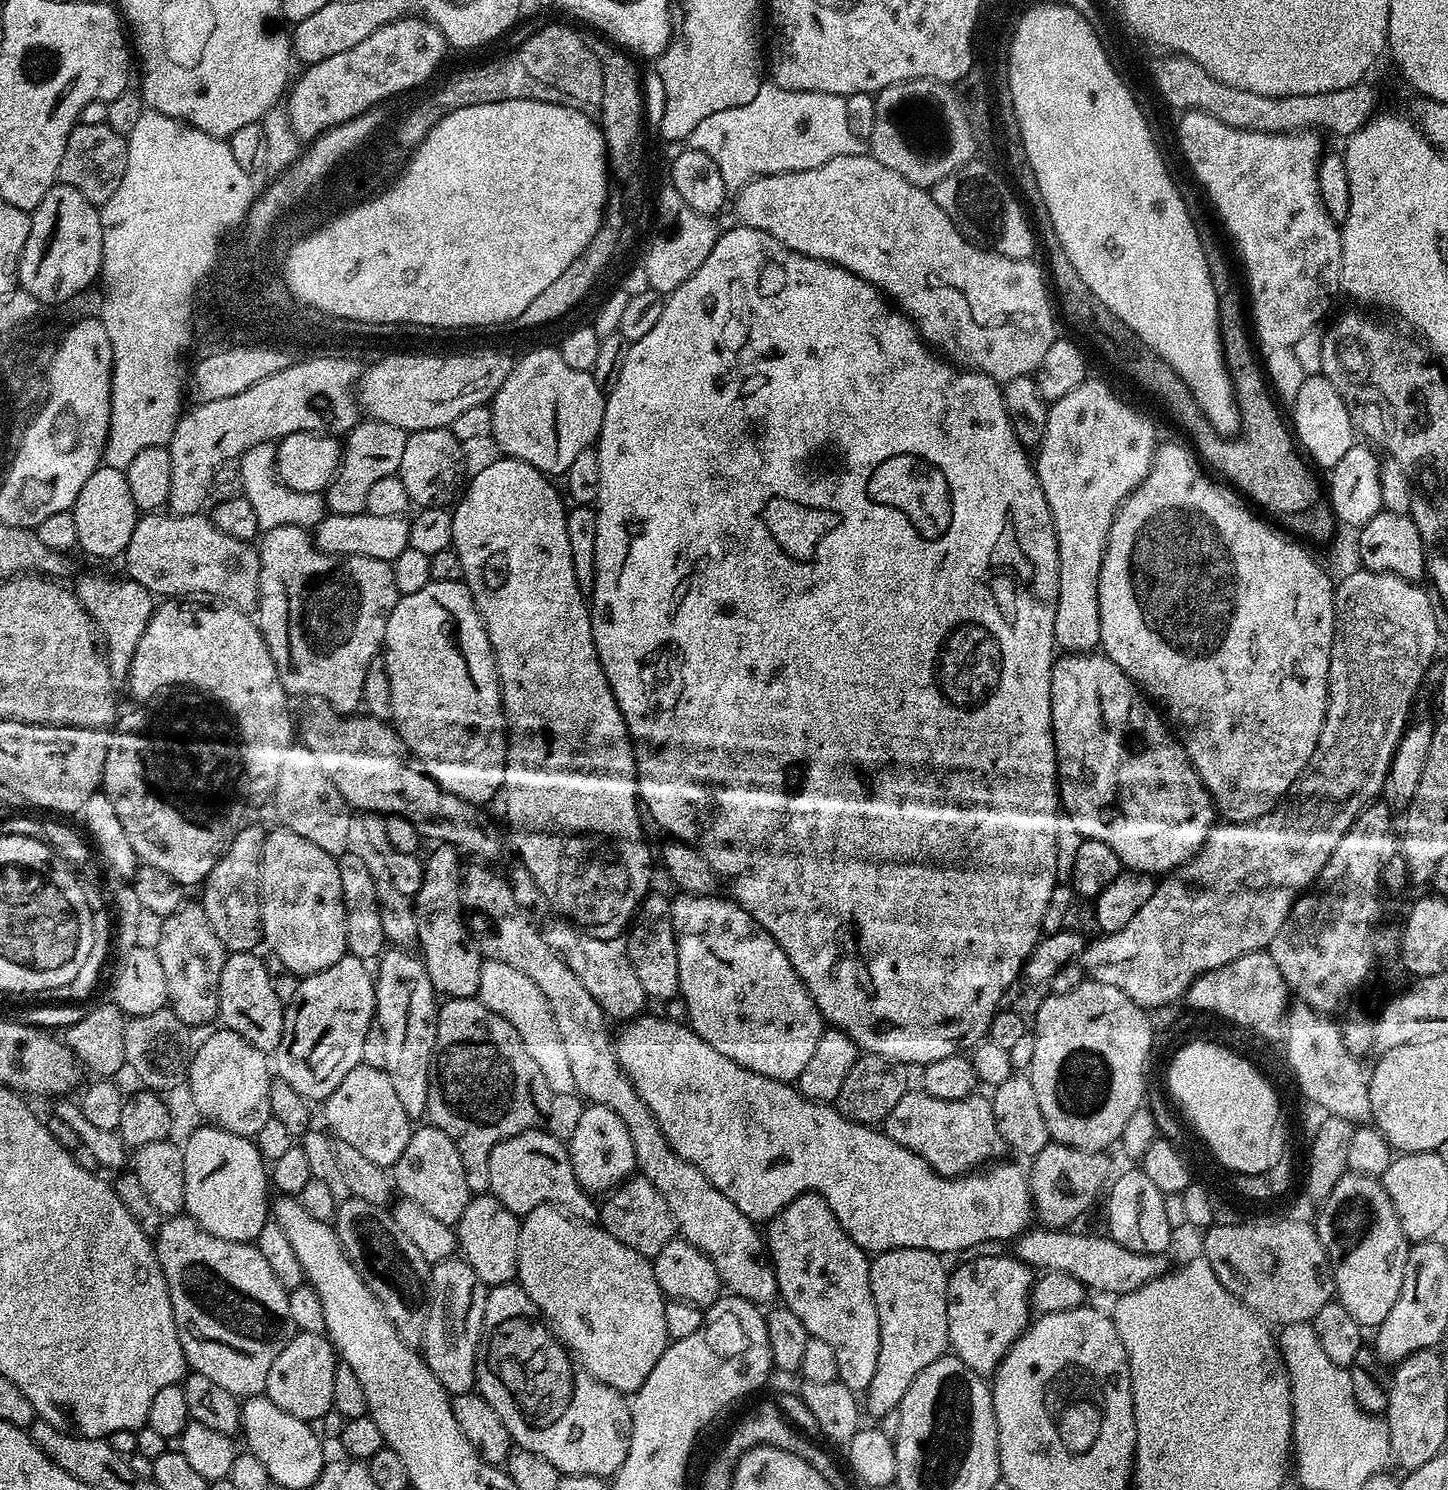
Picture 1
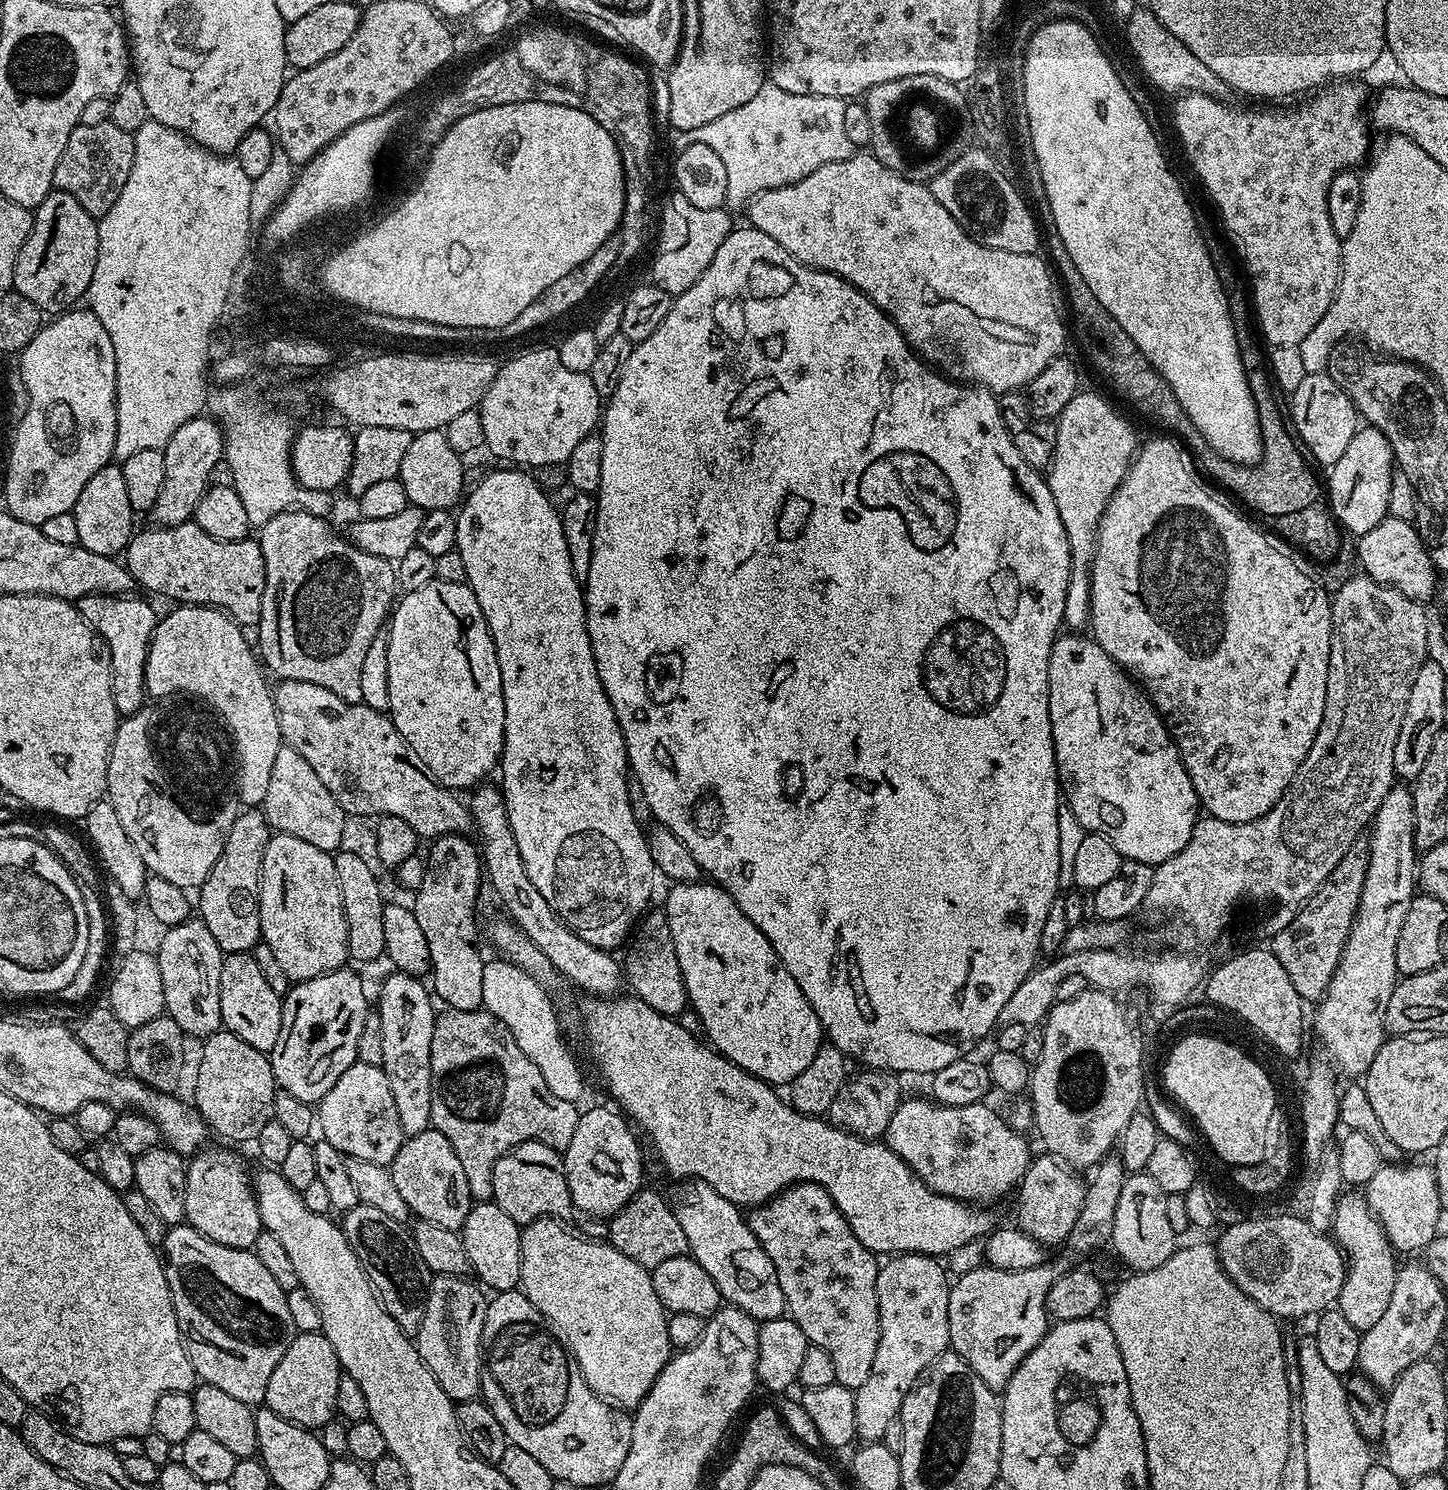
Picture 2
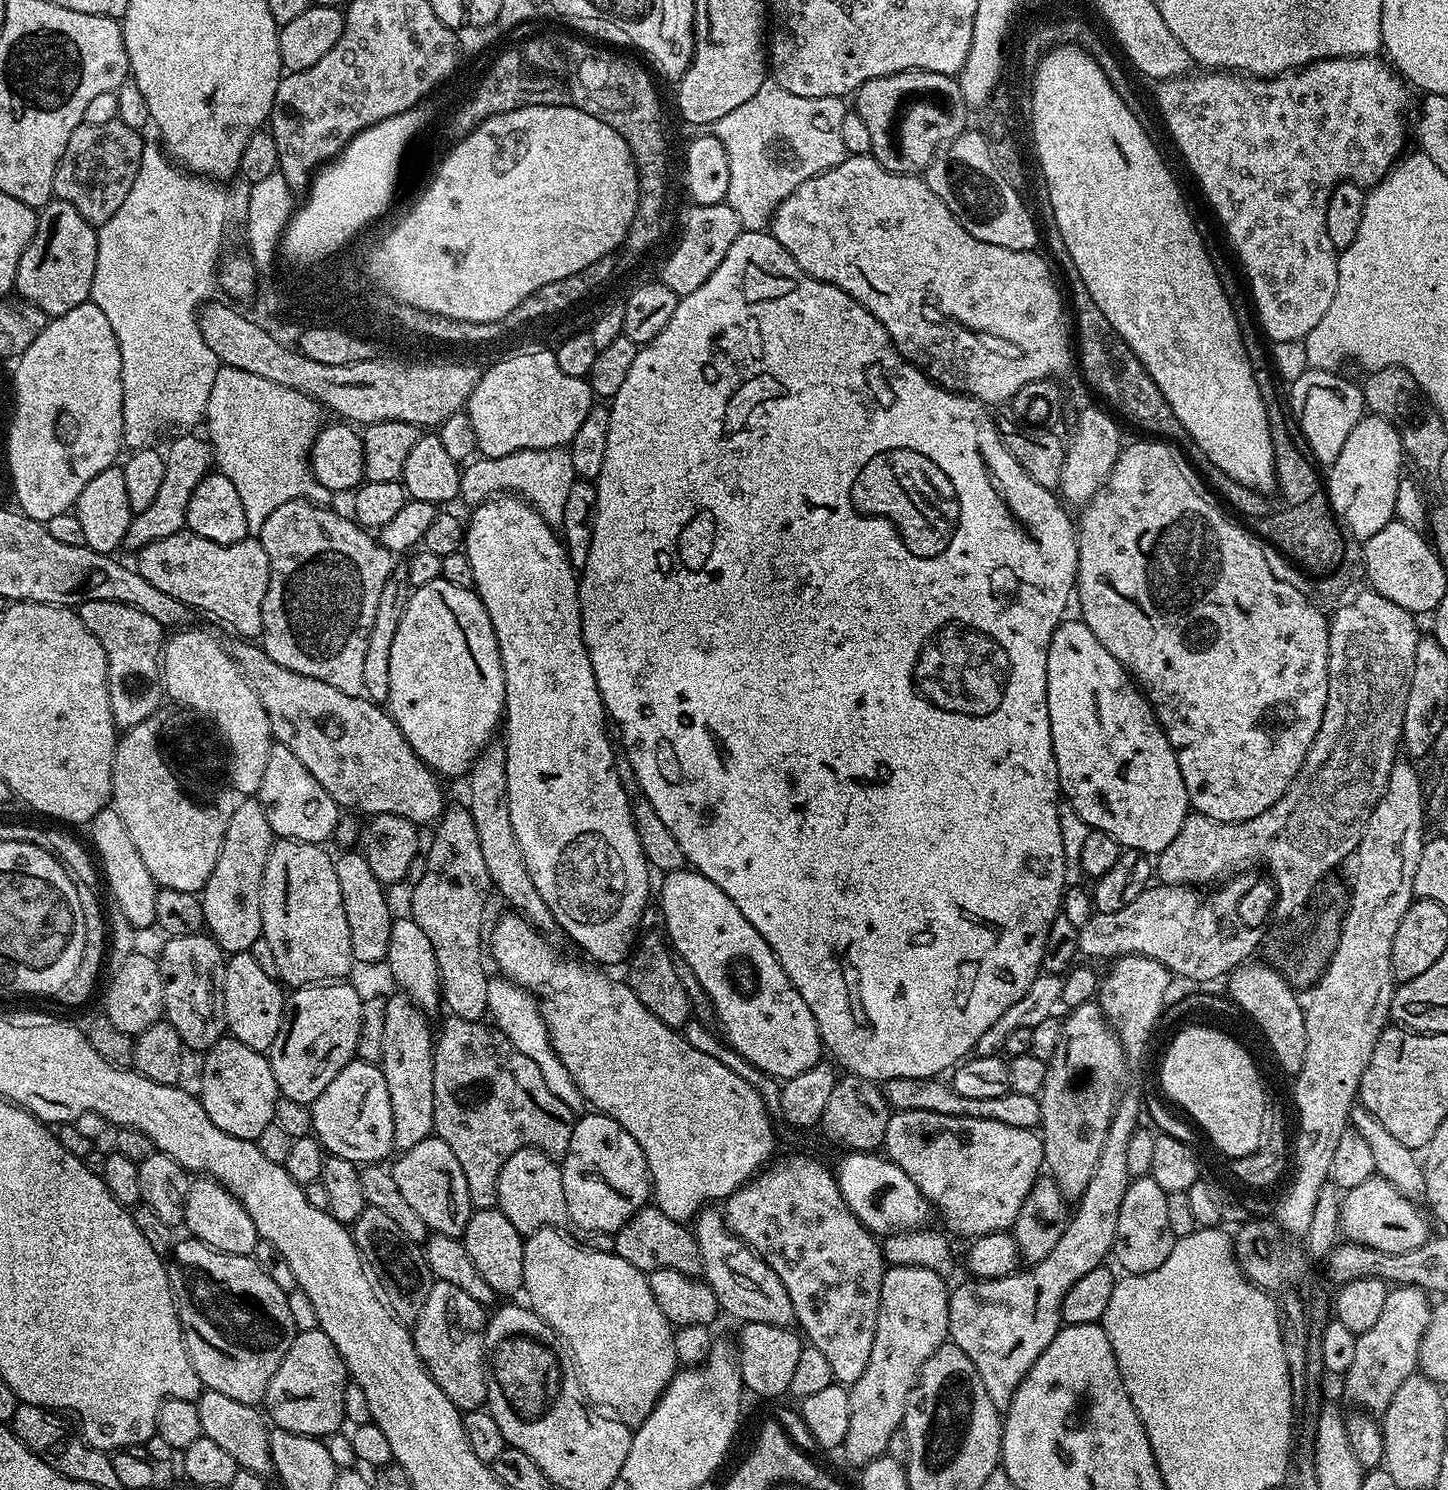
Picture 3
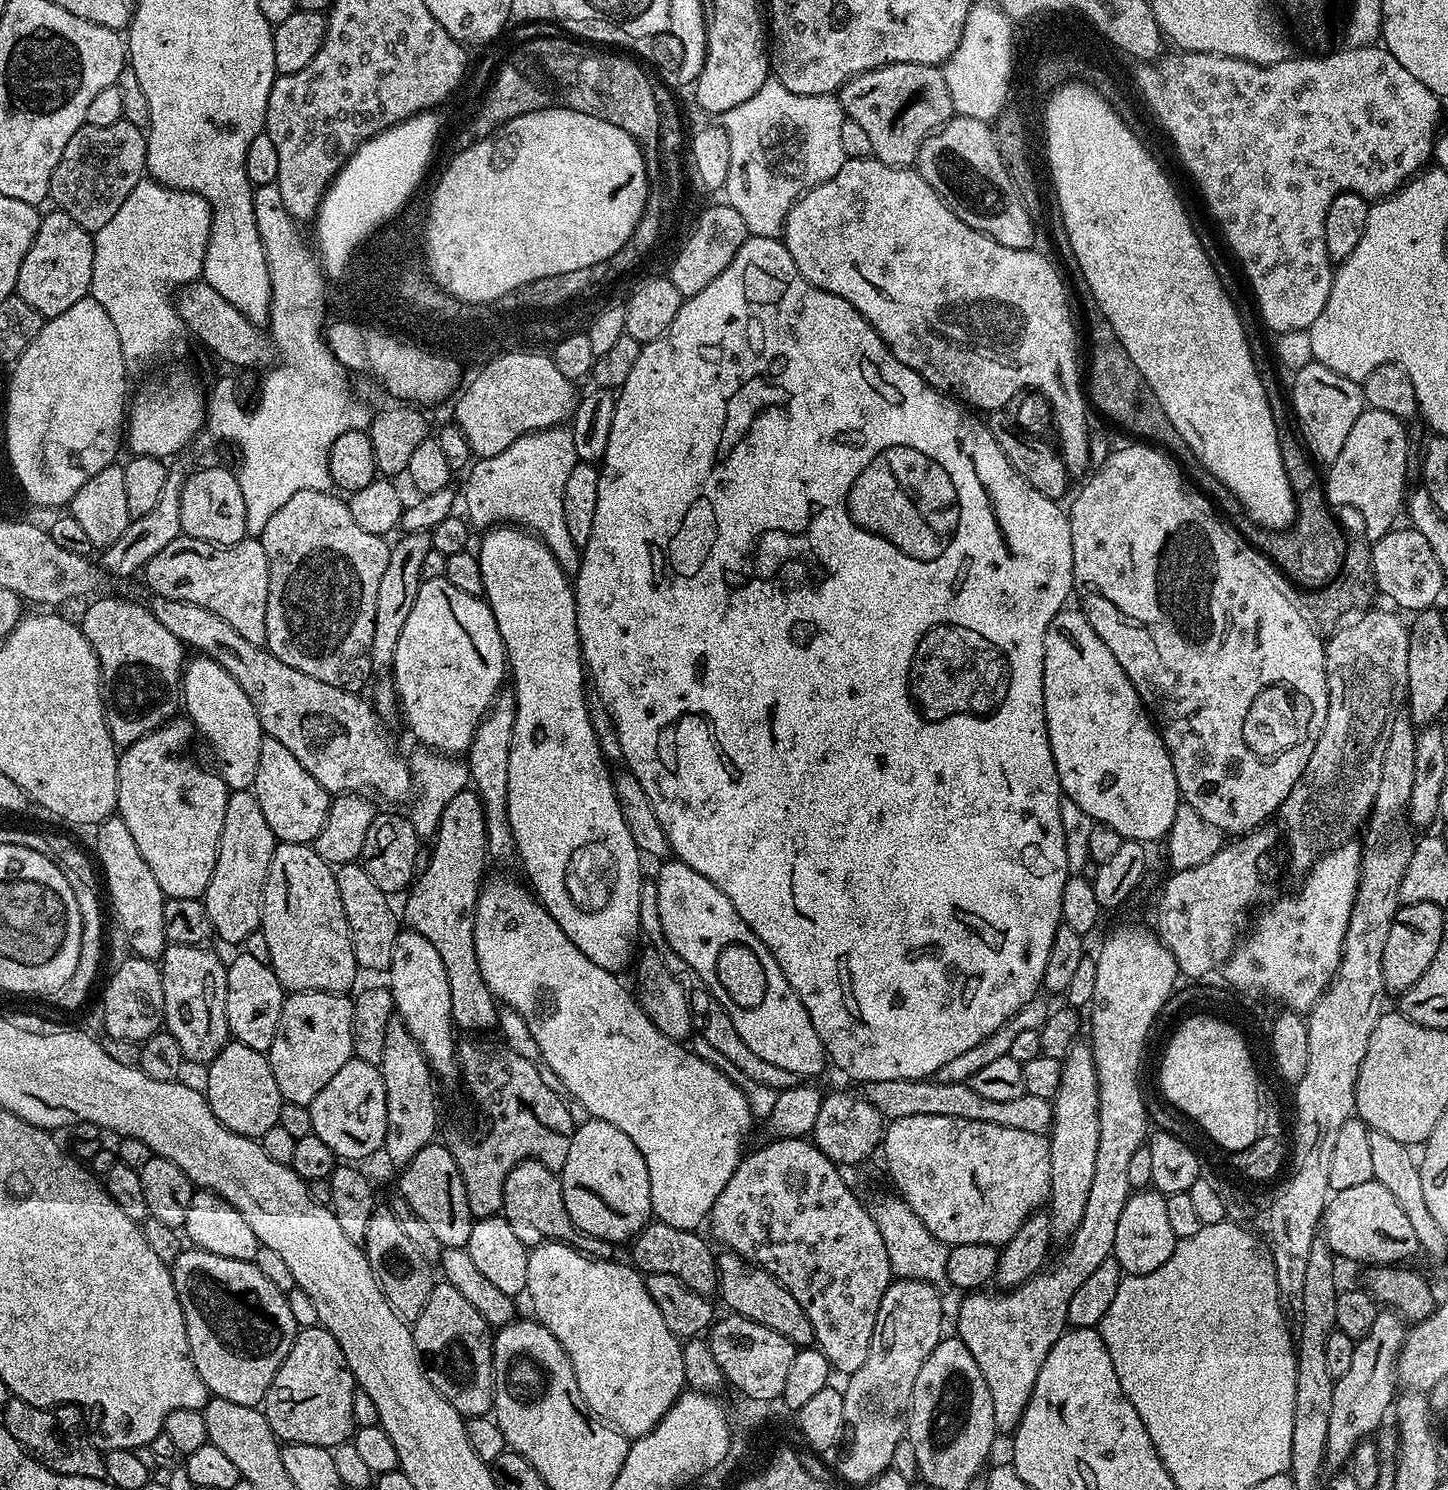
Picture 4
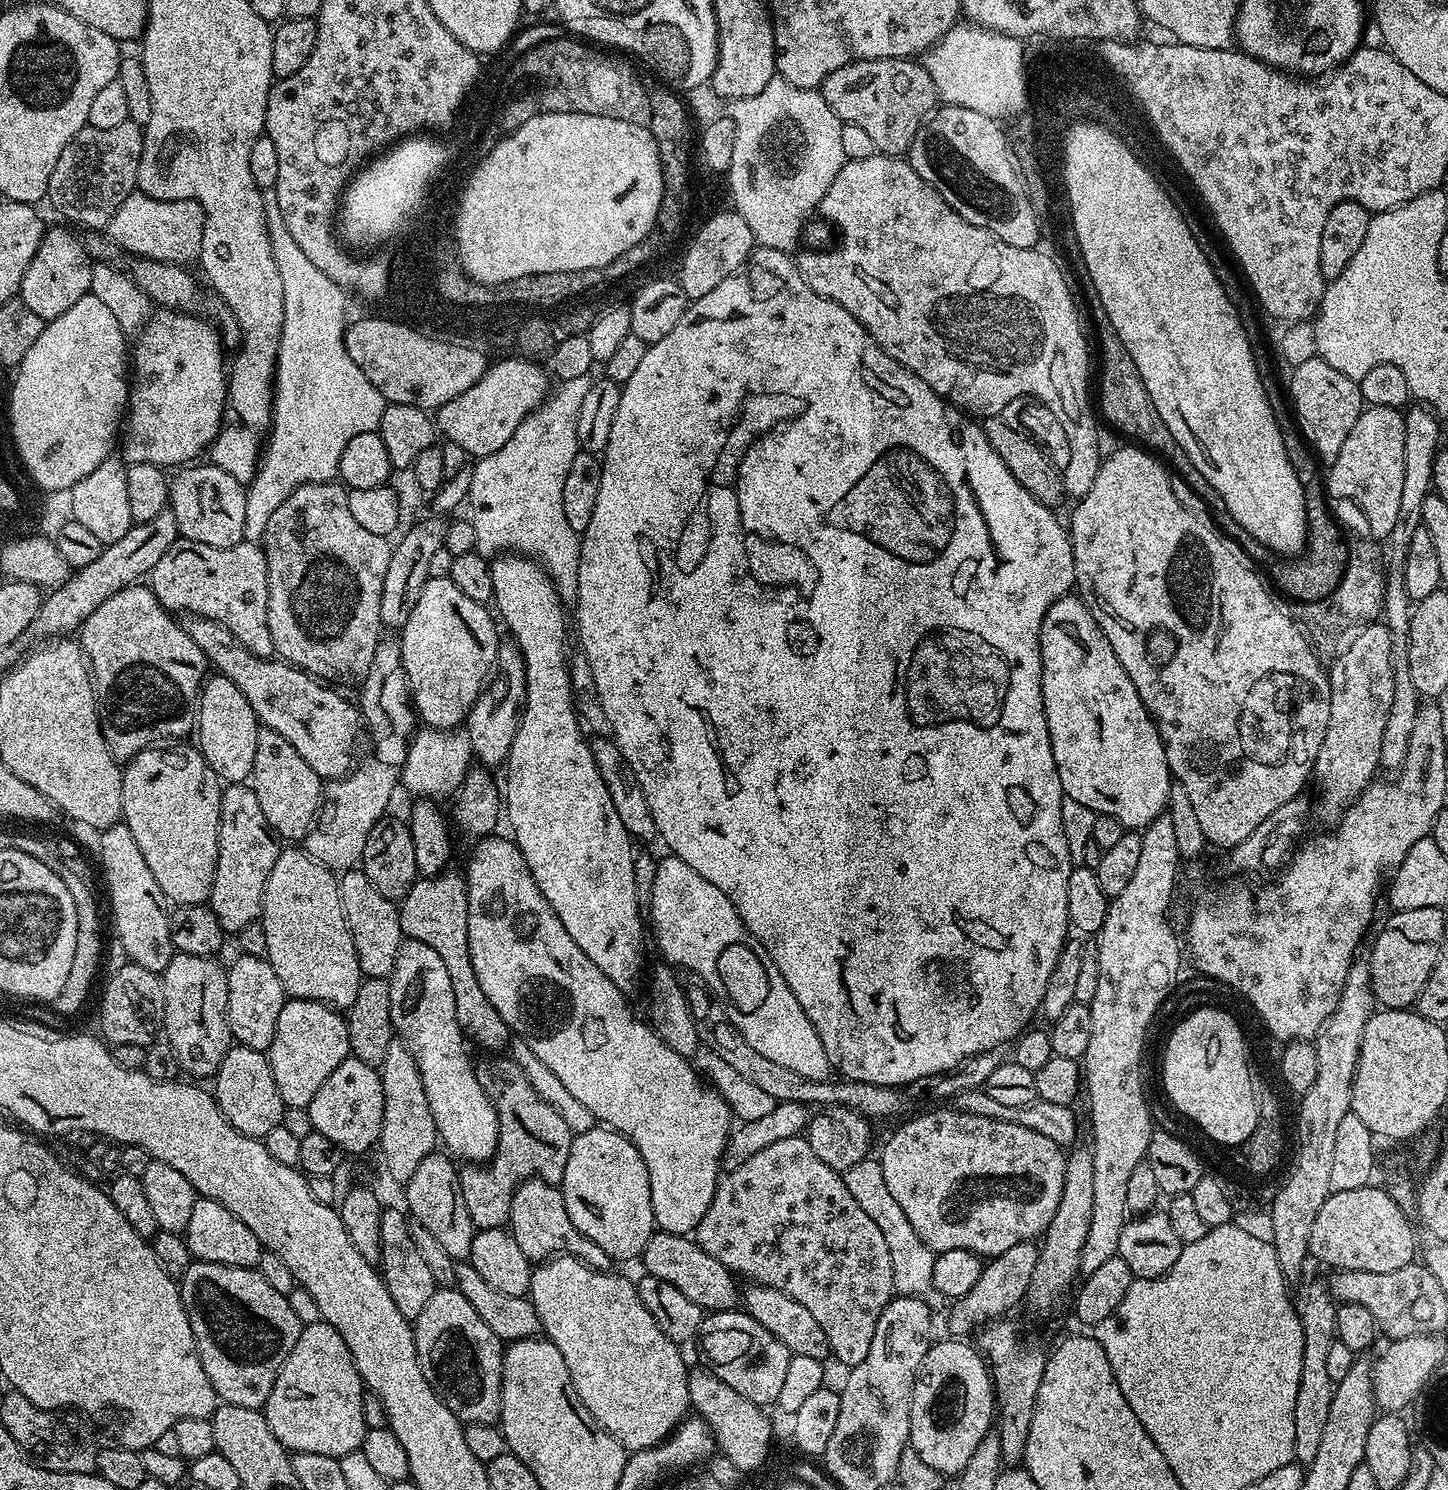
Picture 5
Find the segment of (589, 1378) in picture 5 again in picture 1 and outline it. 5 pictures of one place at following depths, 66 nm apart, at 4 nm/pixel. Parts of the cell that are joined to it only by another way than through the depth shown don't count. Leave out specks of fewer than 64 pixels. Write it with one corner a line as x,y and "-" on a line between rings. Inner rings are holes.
543,1204
534,1210
530,1210
520,1221
516,1275
520,1287
524,1289
524,1293
532,1299
534,1306
538,1306
538,1310
543,1314
544,1319
548,1321
556,1335
560,1337
560,1343
572,1353
578,1363
594,1379
603,1384
609,1384
611,1388
615,1388
621,1394
636,1393
642,1386
642,1382
646,1382
646,1378
650,1378
650,1370
654,1370
654,1366
658,1366
658,1358
662,1358
662,1354
668,1349
670,1341
666,1330
666,1310
664,1309
666,1297
660,1291
658,1282
654,1278
652,1260
634,1250
630,1250
630,1246
618,1242
618,1238
614,1238
603,1226
597,1226
592,1222
574,1220
567,1212
551,1204

